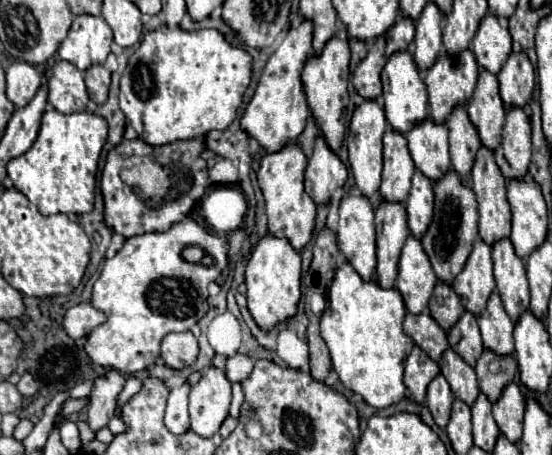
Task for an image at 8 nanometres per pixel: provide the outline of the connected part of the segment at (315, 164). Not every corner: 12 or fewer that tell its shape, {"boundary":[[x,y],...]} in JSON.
{"boundary":[[317,135],[305,169],[305,191],[327,203],[347,167]]}

